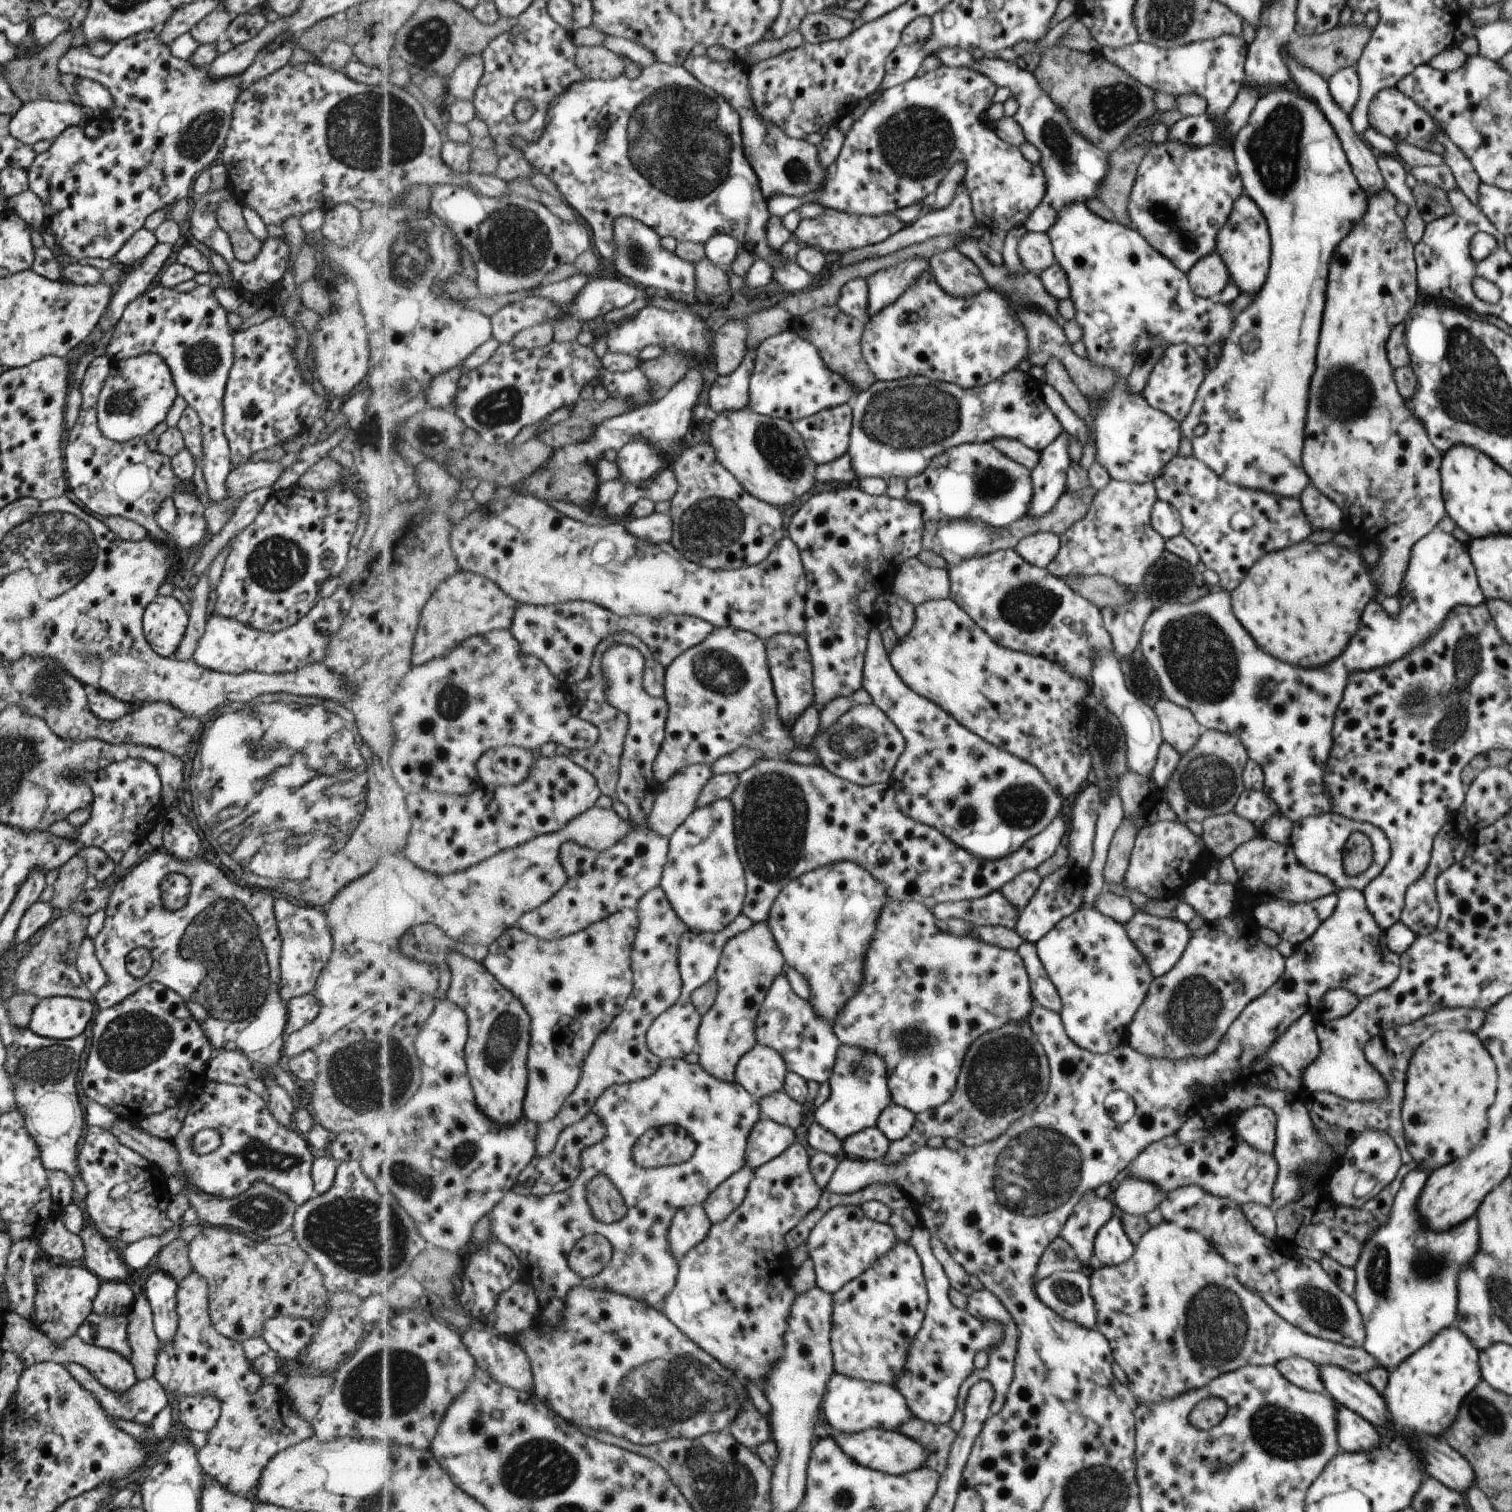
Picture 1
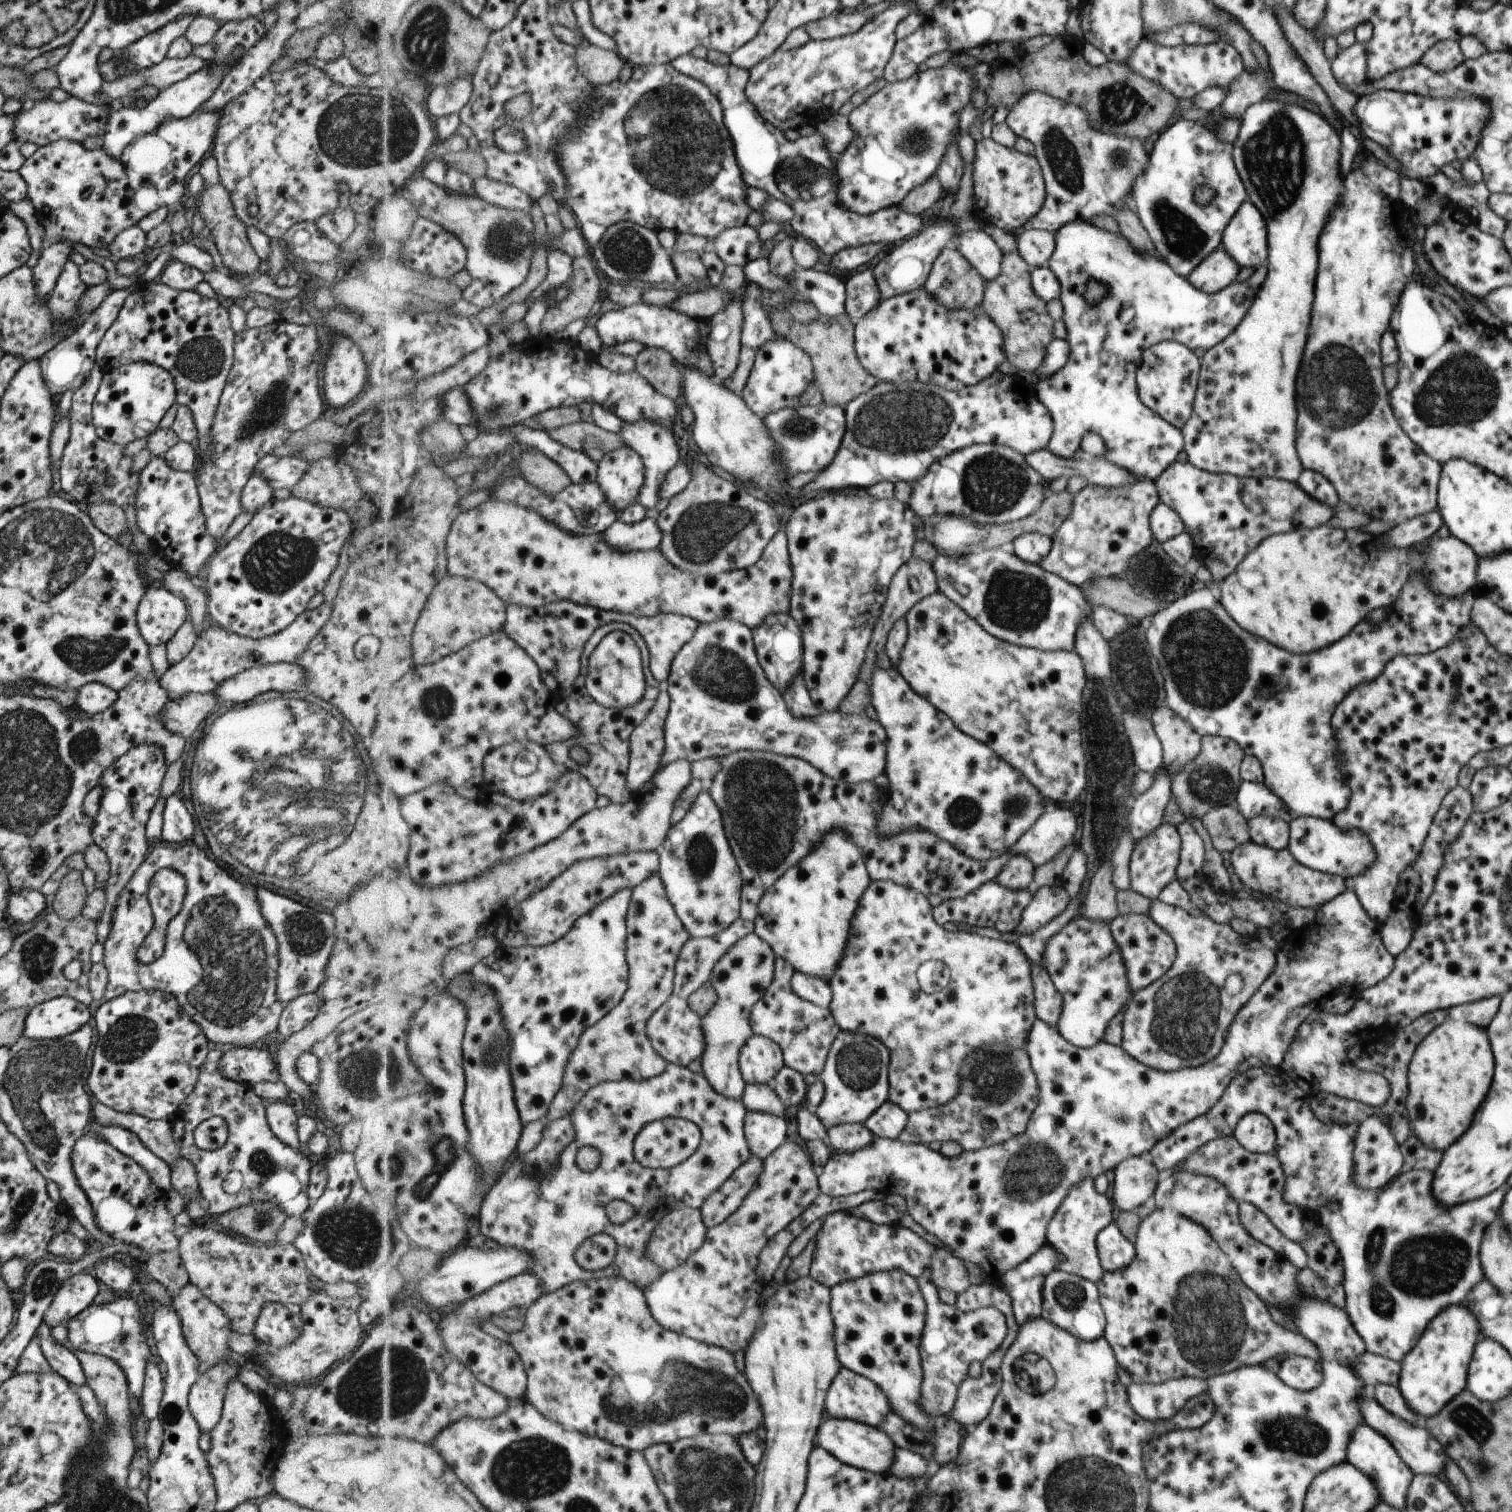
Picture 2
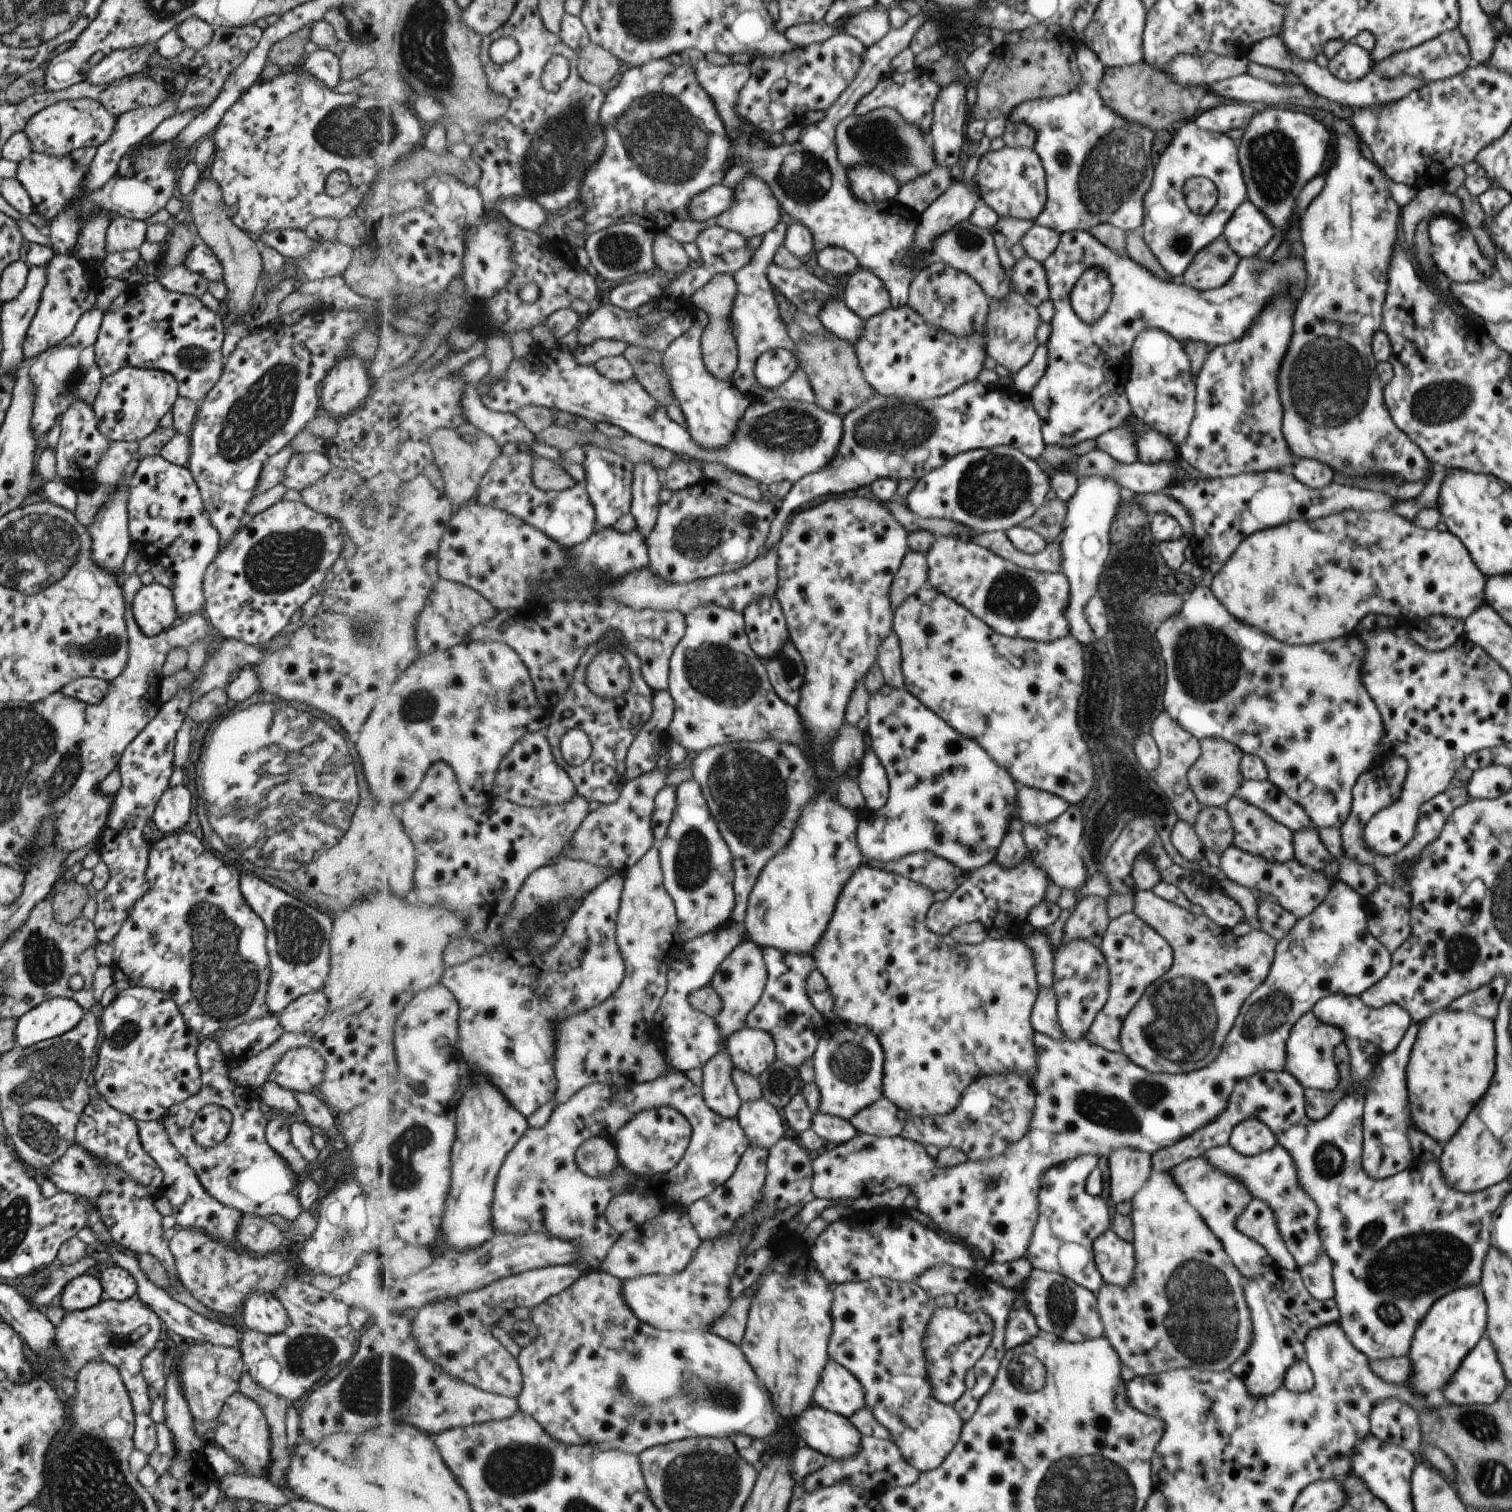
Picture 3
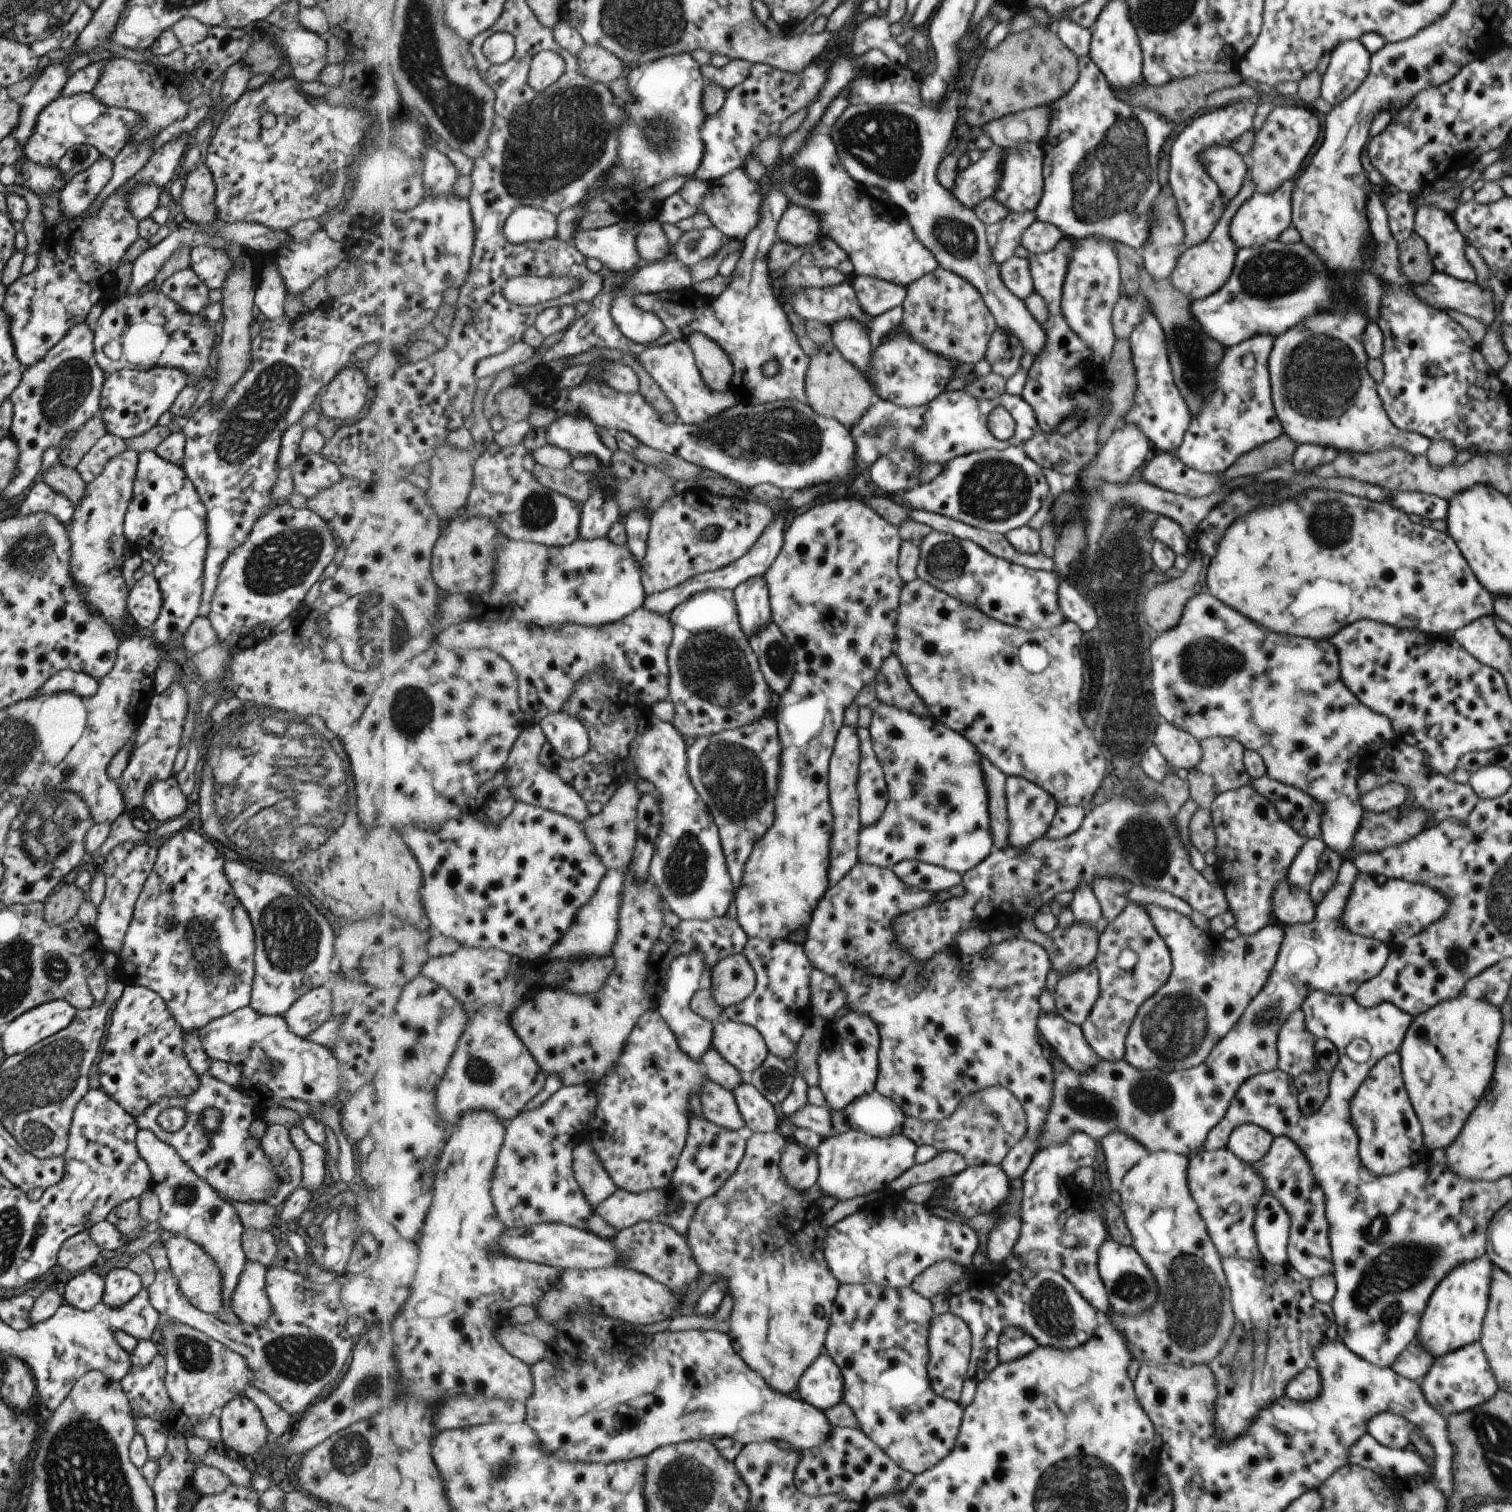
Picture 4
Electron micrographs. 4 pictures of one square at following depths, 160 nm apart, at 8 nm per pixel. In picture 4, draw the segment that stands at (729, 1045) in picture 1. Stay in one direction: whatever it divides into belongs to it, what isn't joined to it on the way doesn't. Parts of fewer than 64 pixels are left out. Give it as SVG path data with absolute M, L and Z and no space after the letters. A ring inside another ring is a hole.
M745 953L728 956L712 968L708 986L725 1010L743 1002L755 992L756 970ZM709 1078L704 1082L700 1100L702 1112L711 1122L726 1129L745 1132L746 1122L733 1091Z

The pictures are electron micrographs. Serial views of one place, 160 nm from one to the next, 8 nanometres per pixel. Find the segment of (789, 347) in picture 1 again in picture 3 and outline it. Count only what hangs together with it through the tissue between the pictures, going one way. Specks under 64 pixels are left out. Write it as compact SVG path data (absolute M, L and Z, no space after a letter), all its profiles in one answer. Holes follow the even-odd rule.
M771 349L756 362L756 379L768 389L776 389L793 376L801 366L800 359L792 350Z

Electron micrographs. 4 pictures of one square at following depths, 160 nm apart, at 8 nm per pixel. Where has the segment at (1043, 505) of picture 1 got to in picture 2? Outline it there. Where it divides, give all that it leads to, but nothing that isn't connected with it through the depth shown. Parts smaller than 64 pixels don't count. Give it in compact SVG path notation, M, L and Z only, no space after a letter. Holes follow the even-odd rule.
M1073 221L1061 229L1057 229L1053 232L1055 235L1055 248L1052 252L1052 257L1049 258L1049 268L1051 272L1056 276L1058 283L1060 284L1060 295L1059 300L1062 304L1062 321L1064 322L1066 328L1066 338L1065 340L1069 343L1069 354L1068 361L1059 369L1056 370L1049 377L1045 377L1039 384L1036 386L1036 391L1038 392L1039 400L1044 404L1044 408L1049 411L1049 414L1052 417L1052 436L1051 440L1048 442L1047 449L1049 452L1053 453L1055 456L1058 456L1062 459L1071 459L1073 452L1077 450L1080 444L1081 438L1083 438L1085 433L1095 433L1101 438L1102 443L1104 444L1104 449L1106 450L1103 457L1108 461L1111 461L1114 465L1117 465L1119 468L1125 469L1132 473L1134 477L1140 477L1141 479L1149 479L1154 481L1169 465L1175 461L1177 454L1181 452L1184 448L1184 439L1183 433L1176 426L1173 426L1169 421L1166 421L1163 417L1160 417L1158 414L1155 414L1152 410L1149 410L1137 396L1136 391L1136 380L1135 373L1136 367L1139 363L1139 356L1142 352L1149 348L1150 346L1156 345L1161 341L1175 341L1183 344L1191 350L1209 350L1212 346L1215 346L1218 342L1224 340L1224 338L1240 324L1240 321L1244 318L1244 314L1247 312L1249 305L1252 304L1253 298L1255 298L1255 293L1246 286L1246 283L1235 283L1227 285L1224 289L1214 293L1205 293L1204 291L1197 290L1196 287L1192 286L1186 277L1178 275L1176 271L1172 269L1161 258L1155 258L1151 253L1146 253L1143 251L1138 251L1136 247L1133 247L1132 244L1128 241L1127 238L1122 237L1119 232L1113 234L1108 230L1103 230L1101 227L1093 226L1091 221ZM1095 281L1100 283L1104 290L1103 300L1090 305L1088 300L1084 298L1084 290L1087 289L1088 282ZM1123 304L1129 304L1134 310L1134 316L1131 321L1124 324L1119 322L1117 319L1117 314L1119 314L1119 308Z

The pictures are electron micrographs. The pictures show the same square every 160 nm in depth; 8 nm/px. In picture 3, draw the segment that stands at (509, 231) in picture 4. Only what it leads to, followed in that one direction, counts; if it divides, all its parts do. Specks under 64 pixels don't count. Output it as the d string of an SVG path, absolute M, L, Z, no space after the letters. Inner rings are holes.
M504 198L496 209L513 225L528 231L540 232L540 228L548 221L549 212L540 202L530 198Z

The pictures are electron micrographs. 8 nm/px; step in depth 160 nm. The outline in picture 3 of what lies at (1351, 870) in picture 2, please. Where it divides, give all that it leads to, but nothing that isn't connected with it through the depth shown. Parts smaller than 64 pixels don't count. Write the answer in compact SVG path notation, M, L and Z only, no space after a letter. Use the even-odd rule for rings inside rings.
M1311 824L1304 831L1293 833L1294 859L1316 871L1323 871L1329 862L1333 861L1320 832Z

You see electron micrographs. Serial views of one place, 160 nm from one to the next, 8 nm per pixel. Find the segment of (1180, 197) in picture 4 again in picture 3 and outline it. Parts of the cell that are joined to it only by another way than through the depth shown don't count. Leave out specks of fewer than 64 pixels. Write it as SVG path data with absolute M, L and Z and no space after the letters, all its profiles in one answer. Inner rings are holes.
M1223 104L1202 111L1194 118L1194 122L1203 130L1211 132L1227 132L1233 128L1244 129L1253 118L1251 104ZM1188 178L1183 193L1185 204L1193 214L1206 215L1216 206L1217 189L1208 178Z

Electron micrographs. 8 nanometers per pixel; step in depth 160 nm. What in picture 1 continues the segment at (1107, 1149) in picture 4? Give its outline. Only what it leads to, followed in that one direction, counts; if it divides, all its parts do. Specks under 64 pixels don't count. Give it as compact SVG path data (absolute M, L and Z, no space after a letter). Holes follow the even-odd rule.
M1123 1176L1113 1192L1113 1202L1121 1212L1146 1216L1162 1201L1163 1192L1147 1181Z

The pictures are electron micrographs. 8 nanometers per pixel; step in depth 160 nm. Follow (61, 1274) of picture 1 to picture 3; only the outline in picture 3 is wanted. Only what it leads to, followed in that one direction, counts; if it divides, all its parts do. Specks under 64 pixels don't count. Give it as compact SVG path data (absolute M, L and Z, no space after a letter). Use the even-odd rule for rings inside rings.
M87 1274L72 1278L60 1292L59 1306L64 1312L73 1312L95 1306L102 1297L102 1288L98 1278Z

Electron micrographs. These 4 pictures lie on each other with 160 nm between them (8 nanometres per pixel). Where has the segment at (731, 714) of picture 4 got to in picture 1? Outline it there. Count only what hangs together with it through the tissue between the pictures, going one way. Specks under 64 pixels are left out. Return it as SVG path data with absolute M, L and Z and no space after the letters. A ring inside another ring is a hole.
M737 627L715 629L701 644L681 654L666 668L665 698L670 704L666 739L654 762L656 779L665 784L677 772L694 764L712 765L741 747L761 749L769 759L798 752L791 728L780 719L776 687L769 666L766 641ZM875 703L853 705L840 720L818 733L809 752L819 753L822 766L860 785L889 783L908 742L901 729Z

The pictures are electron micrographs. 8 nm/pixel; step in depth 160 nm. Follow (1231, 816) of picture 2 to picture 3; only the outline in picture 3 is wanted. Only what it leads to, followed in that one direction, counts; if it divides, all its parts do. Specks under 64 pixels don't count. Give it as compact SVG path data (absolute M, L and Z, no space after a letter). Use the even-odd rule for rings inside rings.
M1202 807L1194 822L1194 831L1204 849L1220 855L1230 844L1233 827L1225 807Z

